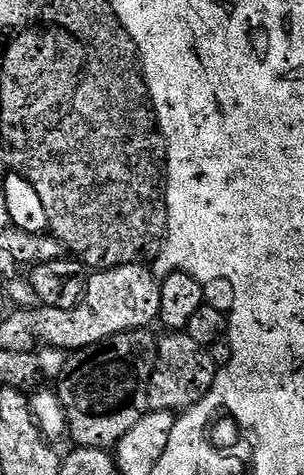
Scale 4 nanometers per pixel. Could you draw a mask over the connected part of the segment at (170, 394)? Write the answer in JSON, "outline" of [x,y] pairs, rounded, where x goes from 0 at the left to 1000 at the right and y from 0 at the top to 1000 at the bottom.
{"outline":[[[605,701],[533,703],[516,716],[516,766],[490,804],[490,863],[595,869],[641,855],[701,817],[714,783],[684,731],[628,718]]]}

